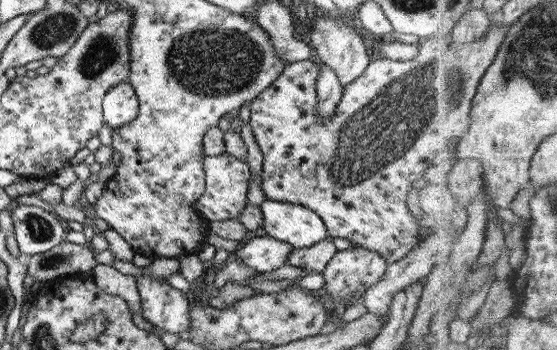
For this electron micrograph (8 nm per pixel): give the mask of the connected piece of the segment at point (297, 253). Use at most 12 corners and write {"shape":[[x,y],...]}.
{"shape":[[332,239],[292,249],[285,264],[321,274],[335,252]]}

